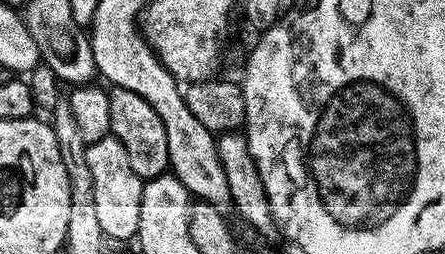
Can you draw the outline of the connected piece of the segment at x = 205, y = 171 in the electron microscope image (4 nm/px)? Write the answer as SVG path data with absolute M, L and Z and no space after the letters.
M156 70L158 84L150 90L140 90L140 96L156 108L156 116L164 120L164 132L168 135L168 160L170 170L184 184L190 195L197 195L197 190L219 190L225 192L228 180L224 177L224 168L220 164L218 155L218 138L192 112L188 112L188 104L183 87L170 75L169 72Z

